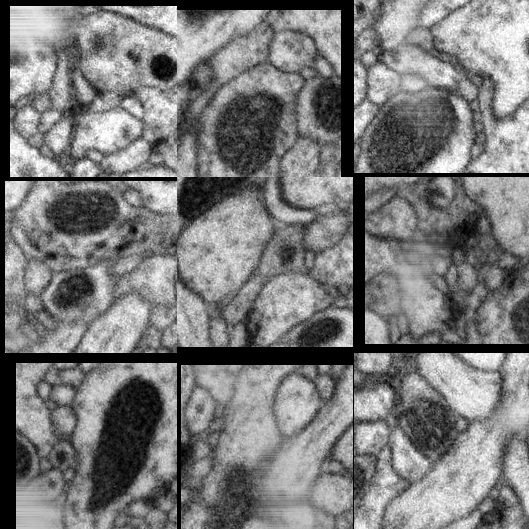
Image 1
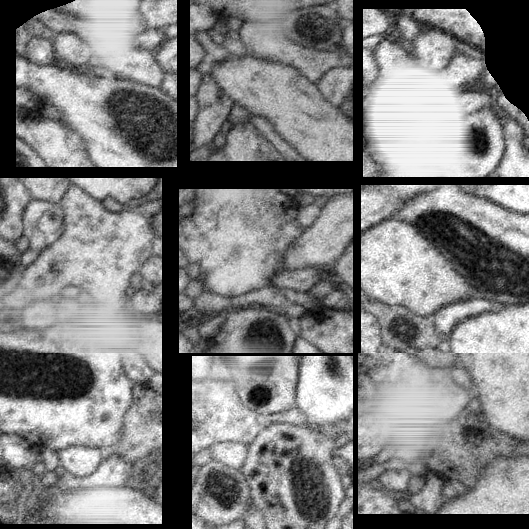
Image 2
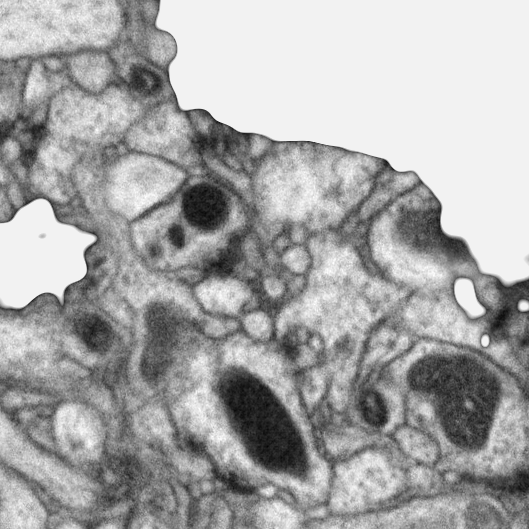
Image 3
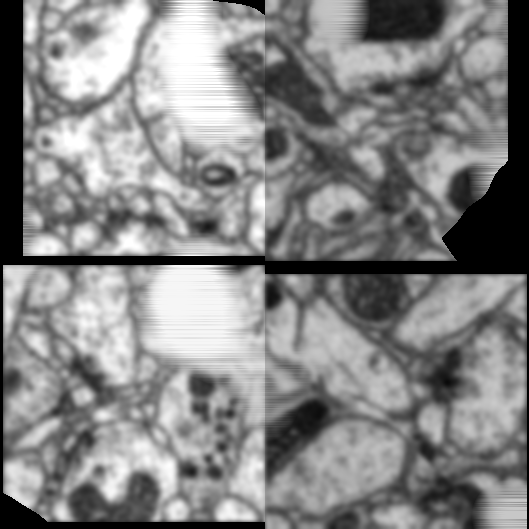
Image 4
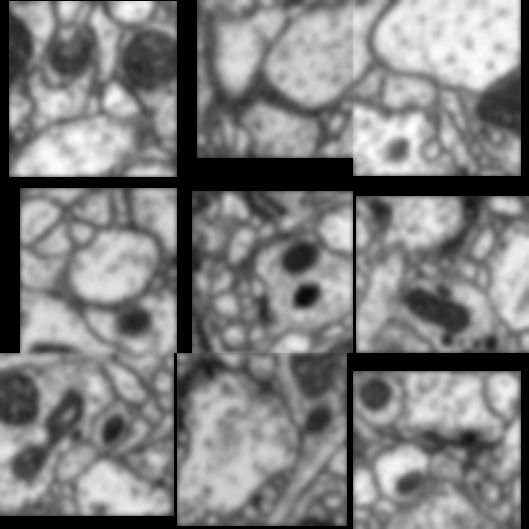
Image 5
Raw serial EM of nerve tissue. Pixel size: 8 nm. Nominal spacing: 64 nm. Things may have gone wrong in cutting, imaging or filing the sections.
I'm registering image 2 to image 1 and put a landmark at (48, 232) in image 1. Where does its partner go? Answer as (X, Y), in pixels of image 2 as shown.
(283, 457)

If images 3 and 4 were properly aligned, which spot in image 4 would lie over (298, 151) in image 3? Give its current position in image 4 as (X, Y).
(457, 399)

